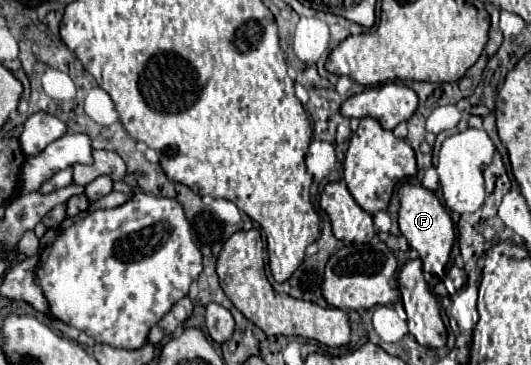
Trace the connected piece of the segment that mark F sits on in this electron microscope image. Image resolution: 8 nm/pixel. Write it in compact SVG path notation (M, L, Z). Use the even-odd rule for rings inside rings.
M404 183L398 189L398 197L400 197L400 217L398 217L400 231L408 239L410 247L418 251L418 255L420 255L420 259L424 263L424 271L426 273L444 271L444 267L446 267L446 263L450 259L454 237L456 237L450 213L442 207L442 203L434 195L434 191L422 187L422 185Z

